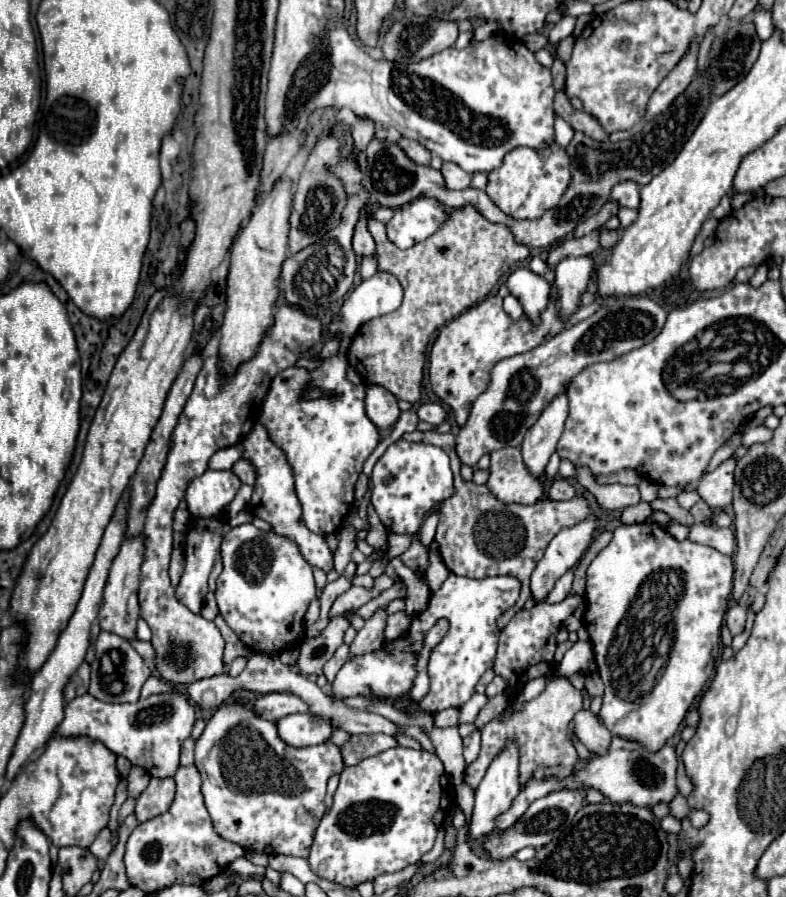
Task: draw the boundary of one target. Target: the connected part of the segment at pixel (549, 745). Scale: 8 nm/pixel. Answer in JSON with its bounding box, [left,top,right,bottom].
[464,678,582,788]

